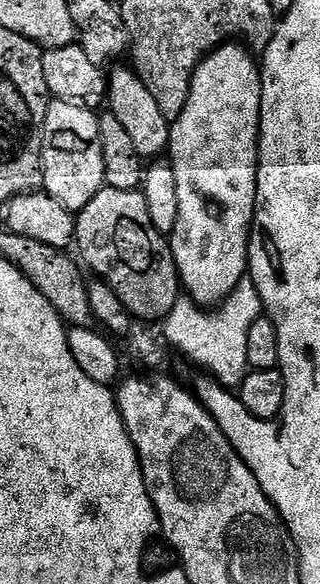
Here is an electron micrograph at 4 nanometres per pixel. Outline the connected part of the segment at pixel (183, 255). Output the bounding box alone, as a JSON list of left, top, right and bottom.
[168,42,262,310]

